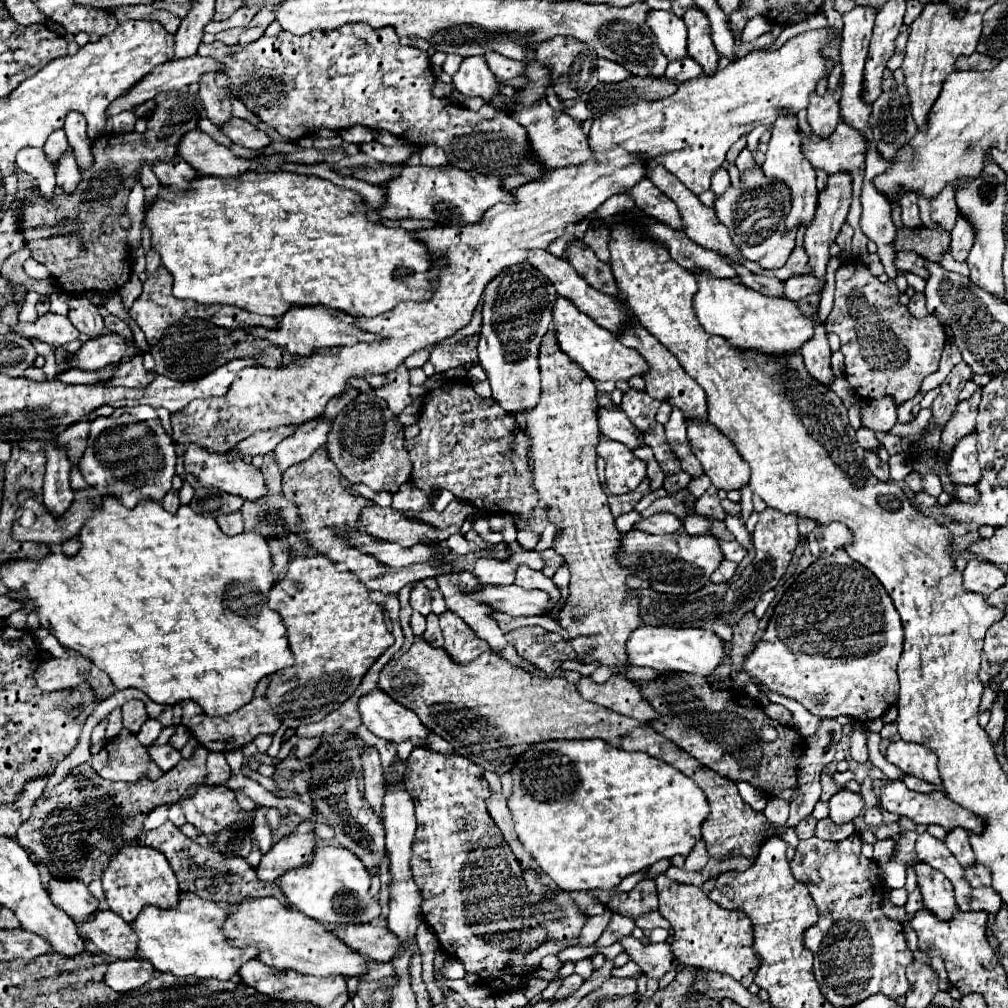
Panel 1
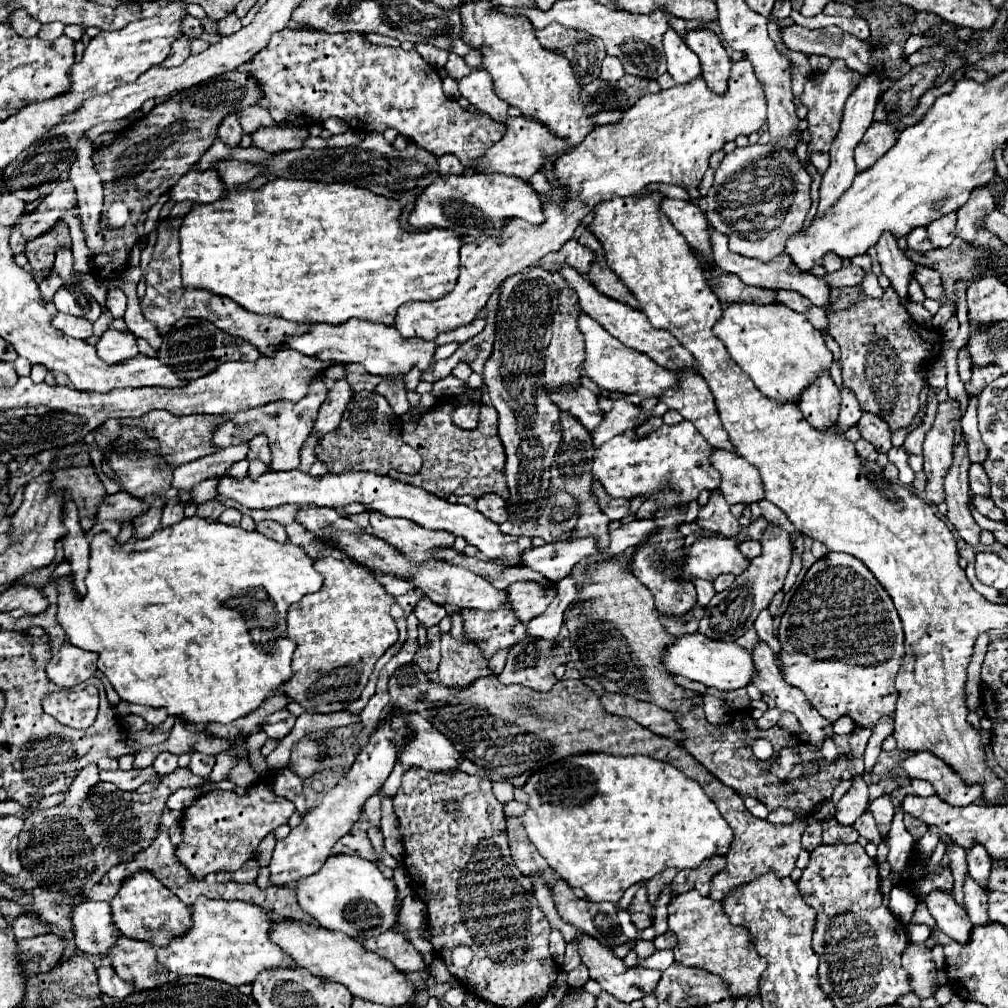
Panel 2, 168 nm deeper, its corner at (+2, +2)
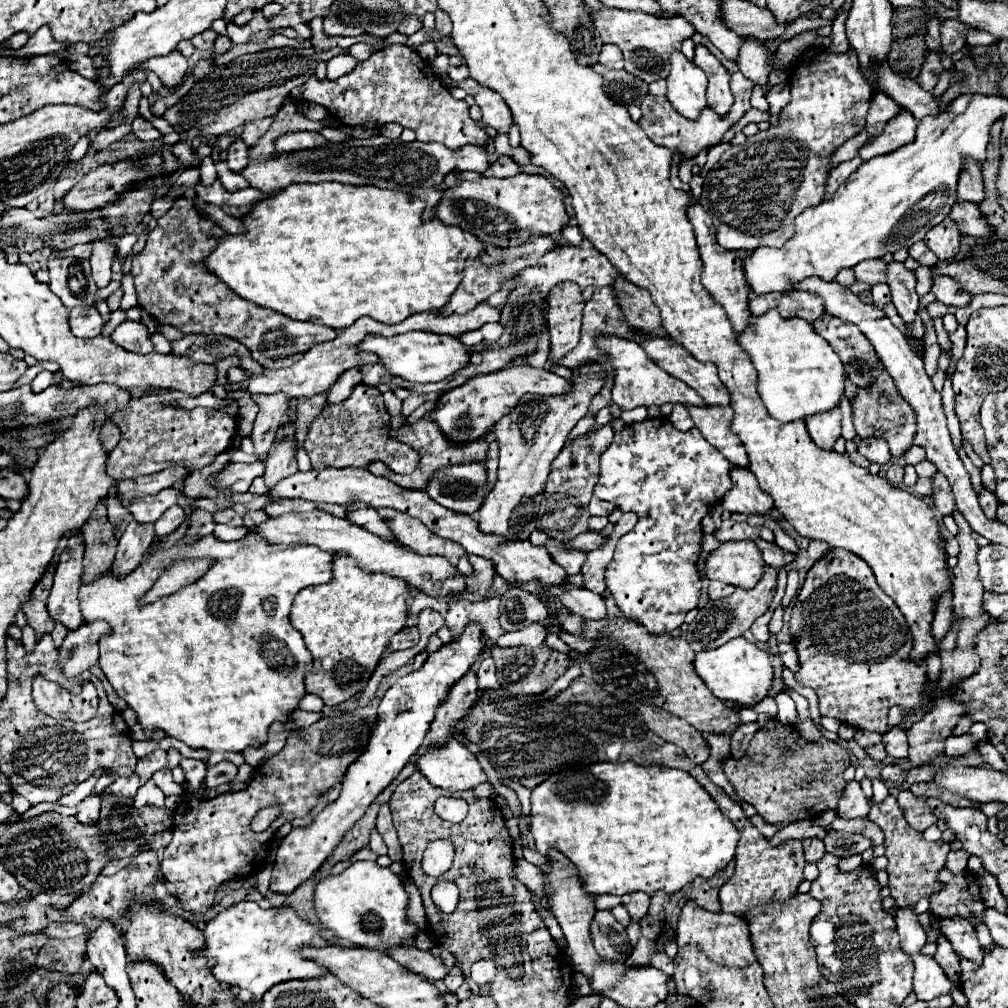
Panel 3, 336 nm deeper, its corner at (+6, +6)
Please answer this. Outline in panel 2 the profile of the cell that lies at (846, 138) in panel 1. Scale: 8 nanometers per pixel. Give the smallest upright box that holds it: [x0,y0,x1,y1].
[855,122,895,172]

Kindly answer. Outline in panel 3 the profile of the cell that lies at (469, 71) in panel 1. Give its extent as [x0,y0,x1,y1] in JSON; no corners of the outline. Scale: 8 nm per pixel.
[459,78,513,134]

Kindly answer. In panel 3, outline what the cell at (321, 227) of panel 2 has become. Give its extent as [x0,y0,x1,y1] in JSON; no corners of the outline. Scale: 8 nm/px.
[205,182,485,330]

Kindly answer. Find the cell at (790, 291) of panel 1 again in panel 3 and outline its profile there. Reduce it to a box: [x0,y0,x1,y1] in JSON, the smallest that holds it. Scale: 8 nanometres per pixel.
[853,260,887,284]

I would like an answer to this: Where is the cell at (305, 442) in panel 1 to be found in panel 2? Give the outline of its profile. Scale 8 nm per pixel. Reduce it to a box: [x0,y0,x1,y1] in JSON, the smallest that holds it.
[309,380,351,438]

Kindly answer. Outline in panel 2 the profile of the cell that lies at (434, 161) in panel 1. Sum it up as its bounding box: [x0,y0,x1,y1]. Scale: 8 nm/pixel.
[437,154,465,176]

